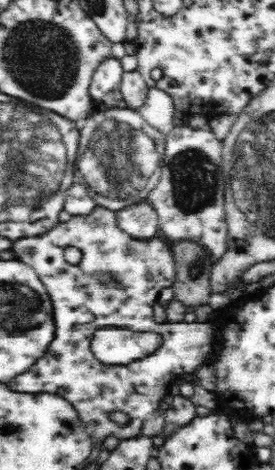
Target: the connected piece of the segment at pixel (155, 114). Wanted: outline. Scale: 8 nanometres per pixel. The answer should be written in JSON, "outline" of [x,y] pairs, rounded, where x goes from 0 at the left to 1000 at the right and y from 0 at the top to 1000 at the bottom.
{"outline":[[[538,187],[535,213],[527,223],[505,232],[513,247],[531,260],[607,285],[636,270],[629,251],[636,251],[640,221],[615,198],[578,187]]]}

